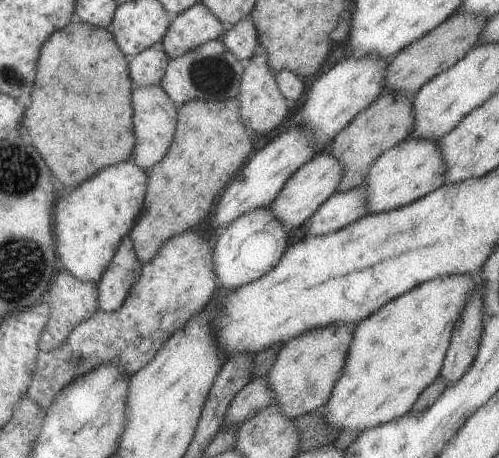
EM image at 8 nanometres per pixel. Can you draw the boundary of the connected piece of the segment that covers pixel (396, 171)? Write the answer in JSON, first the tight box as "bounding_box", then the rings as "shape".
{"bounding_box":[364,137,447,213],"shape":[[[409,137],[394,148],[384,152],[370,166],[370,172],[364,180],[366,186],[366,208],[369,213],[397,210],[419,200],[430,192],[434,192],[447,184],[446,164],[436,140]]]}

